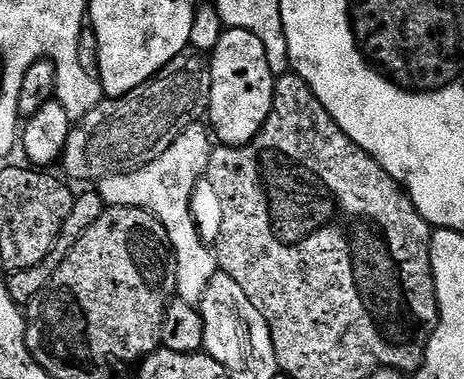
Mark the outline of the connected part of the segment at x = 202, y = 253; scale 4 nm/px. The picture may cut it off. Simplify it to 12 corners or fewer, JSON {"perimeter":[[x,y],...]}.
{"perimeter":[[191,125],[154,163],[102,177],[105,206],[159,217],[179,300],[199,306],[218,272],[192,218],[214,137]]}

